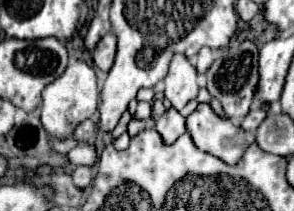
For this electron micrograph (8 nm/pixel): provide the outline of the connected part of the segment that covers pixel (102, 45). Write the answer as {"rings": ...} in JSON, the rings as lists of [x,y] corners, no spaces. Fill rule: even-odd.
{"rings":[[[110,33],[110,35],[104,35],[104,37],[100,39],[98,47],[96,47],[94,53],[92,53],[92,59],[94,59],[94,65],[96,65],[100,71],[108,73],[110,67],[114,65],[114,57],[116,57],[116,35]]]}

